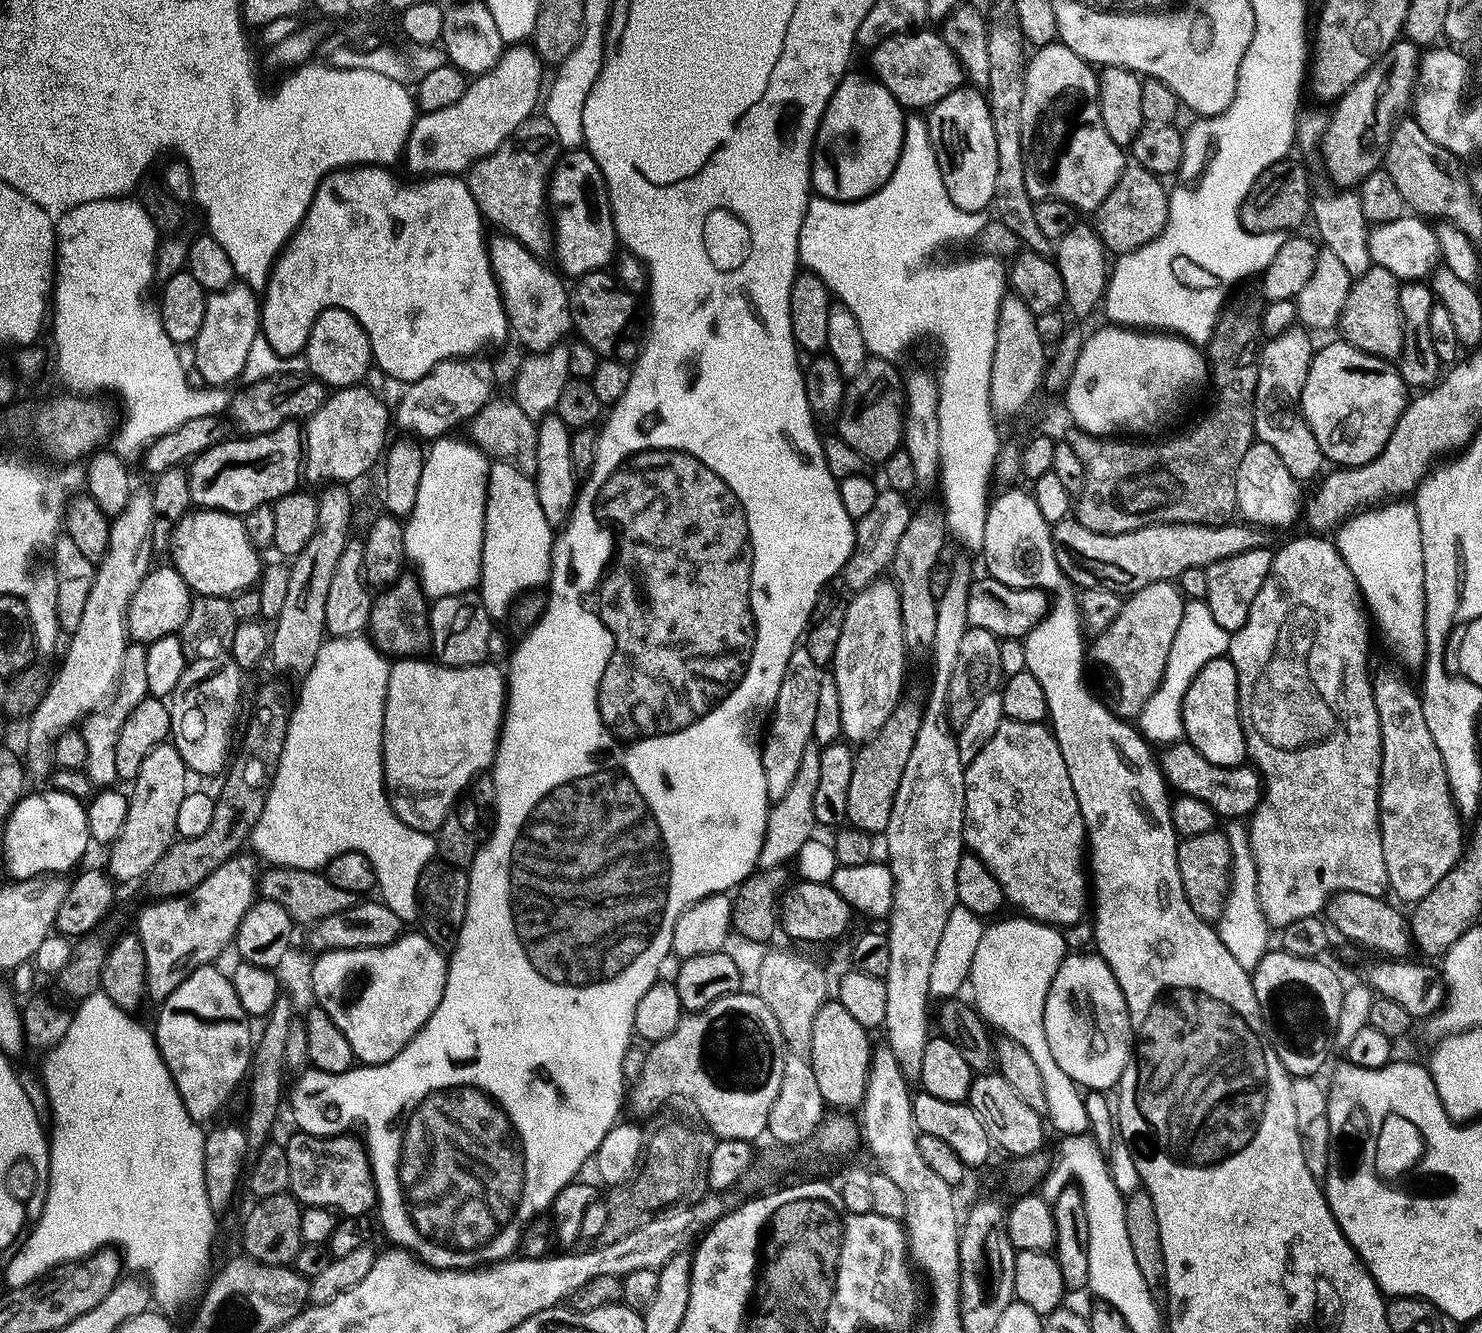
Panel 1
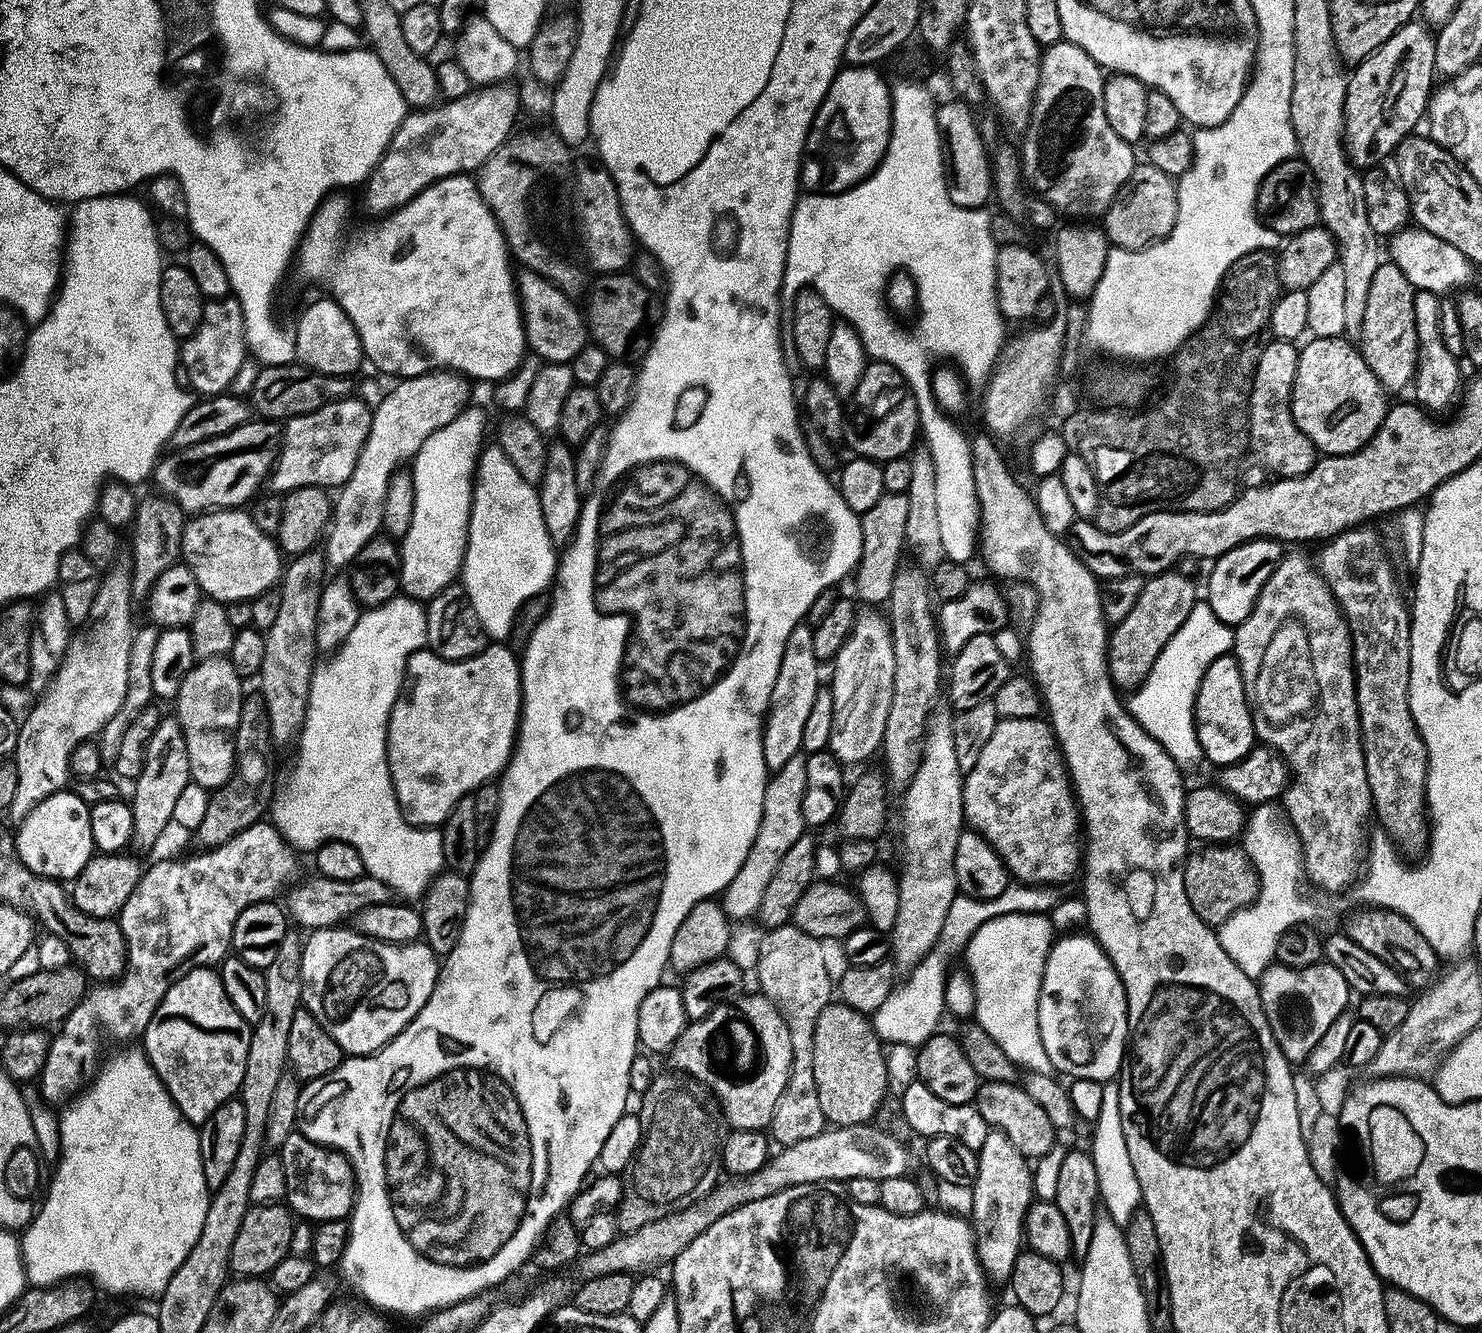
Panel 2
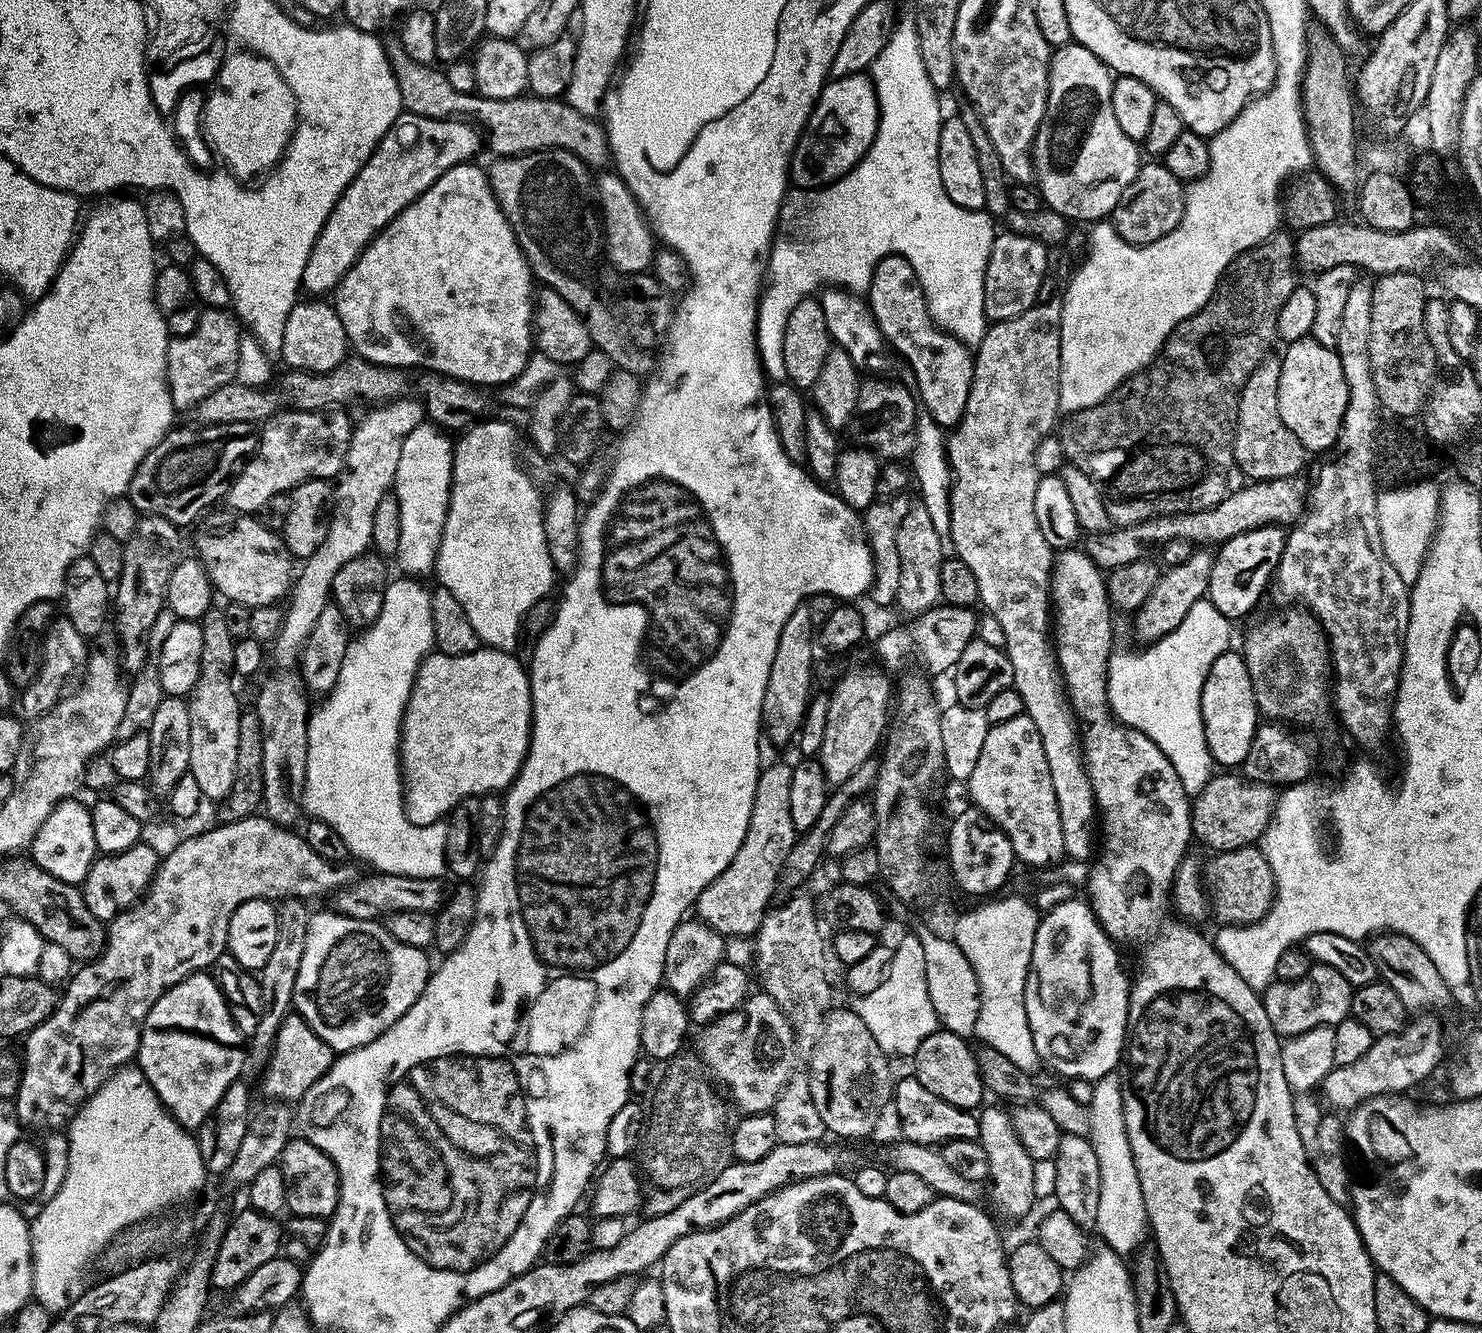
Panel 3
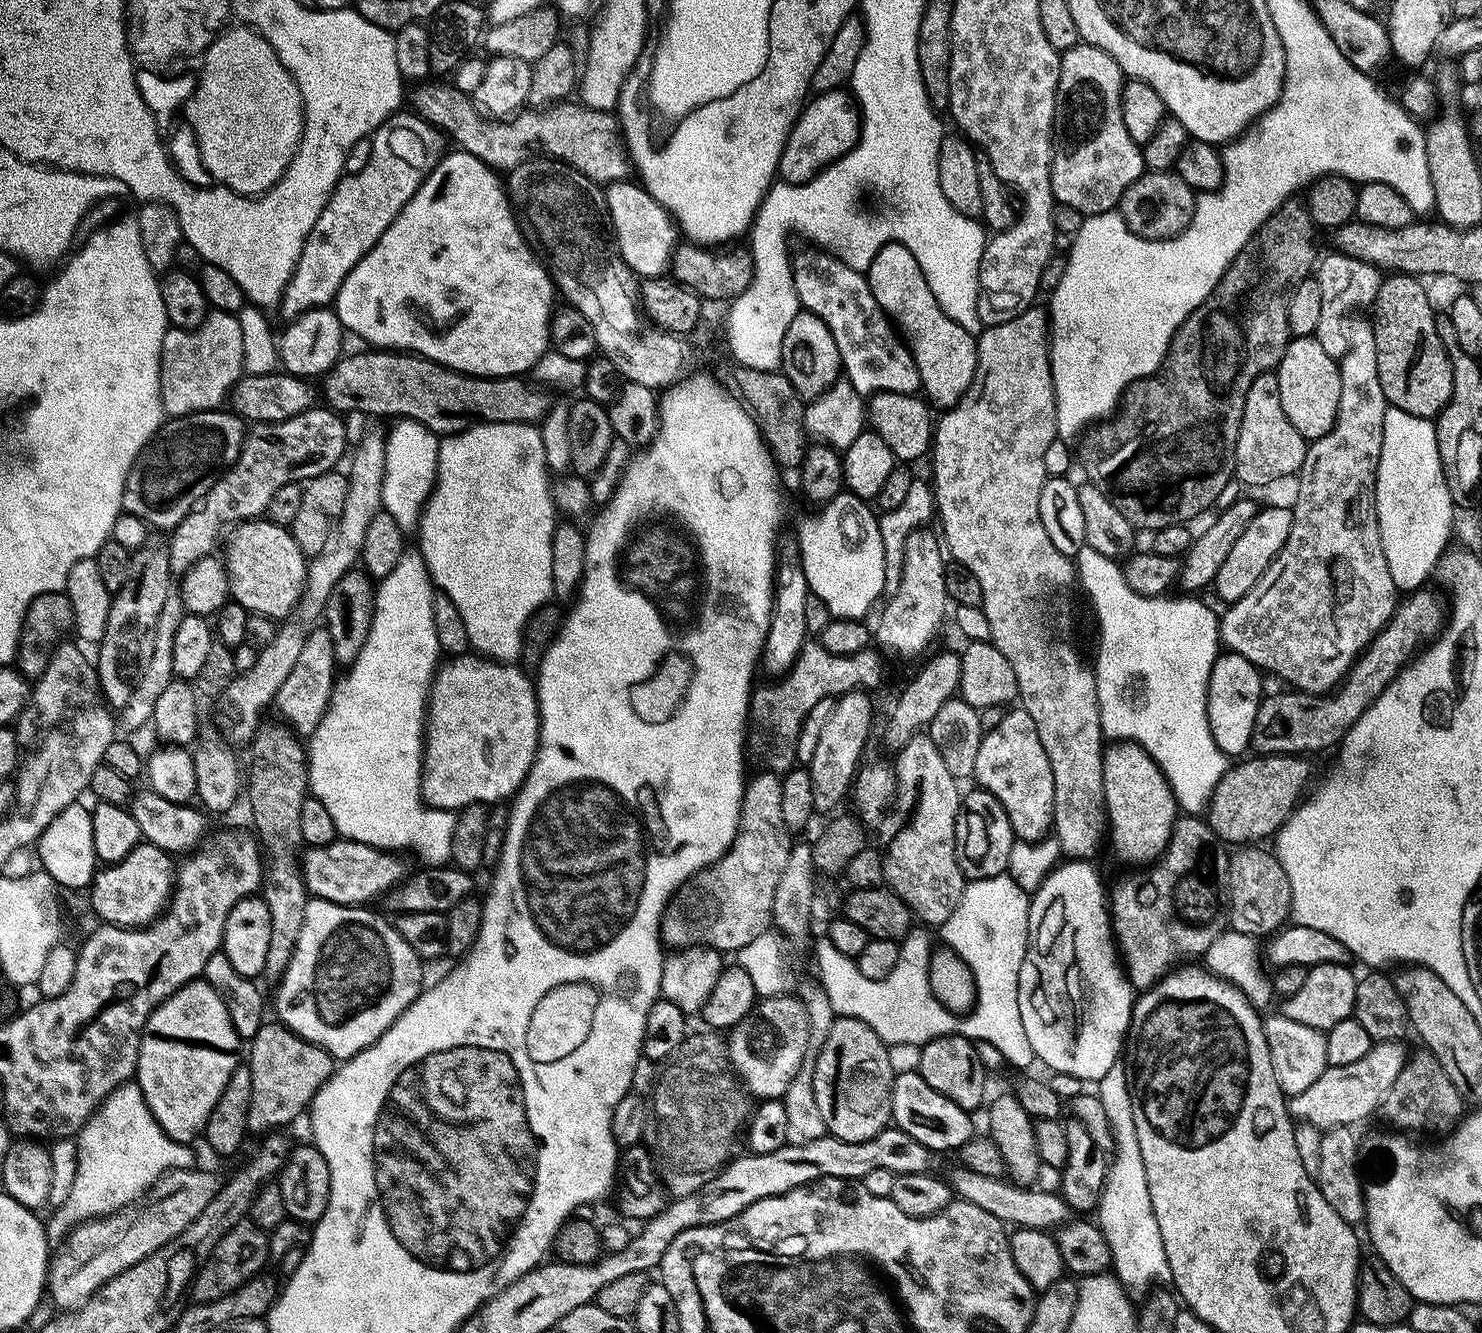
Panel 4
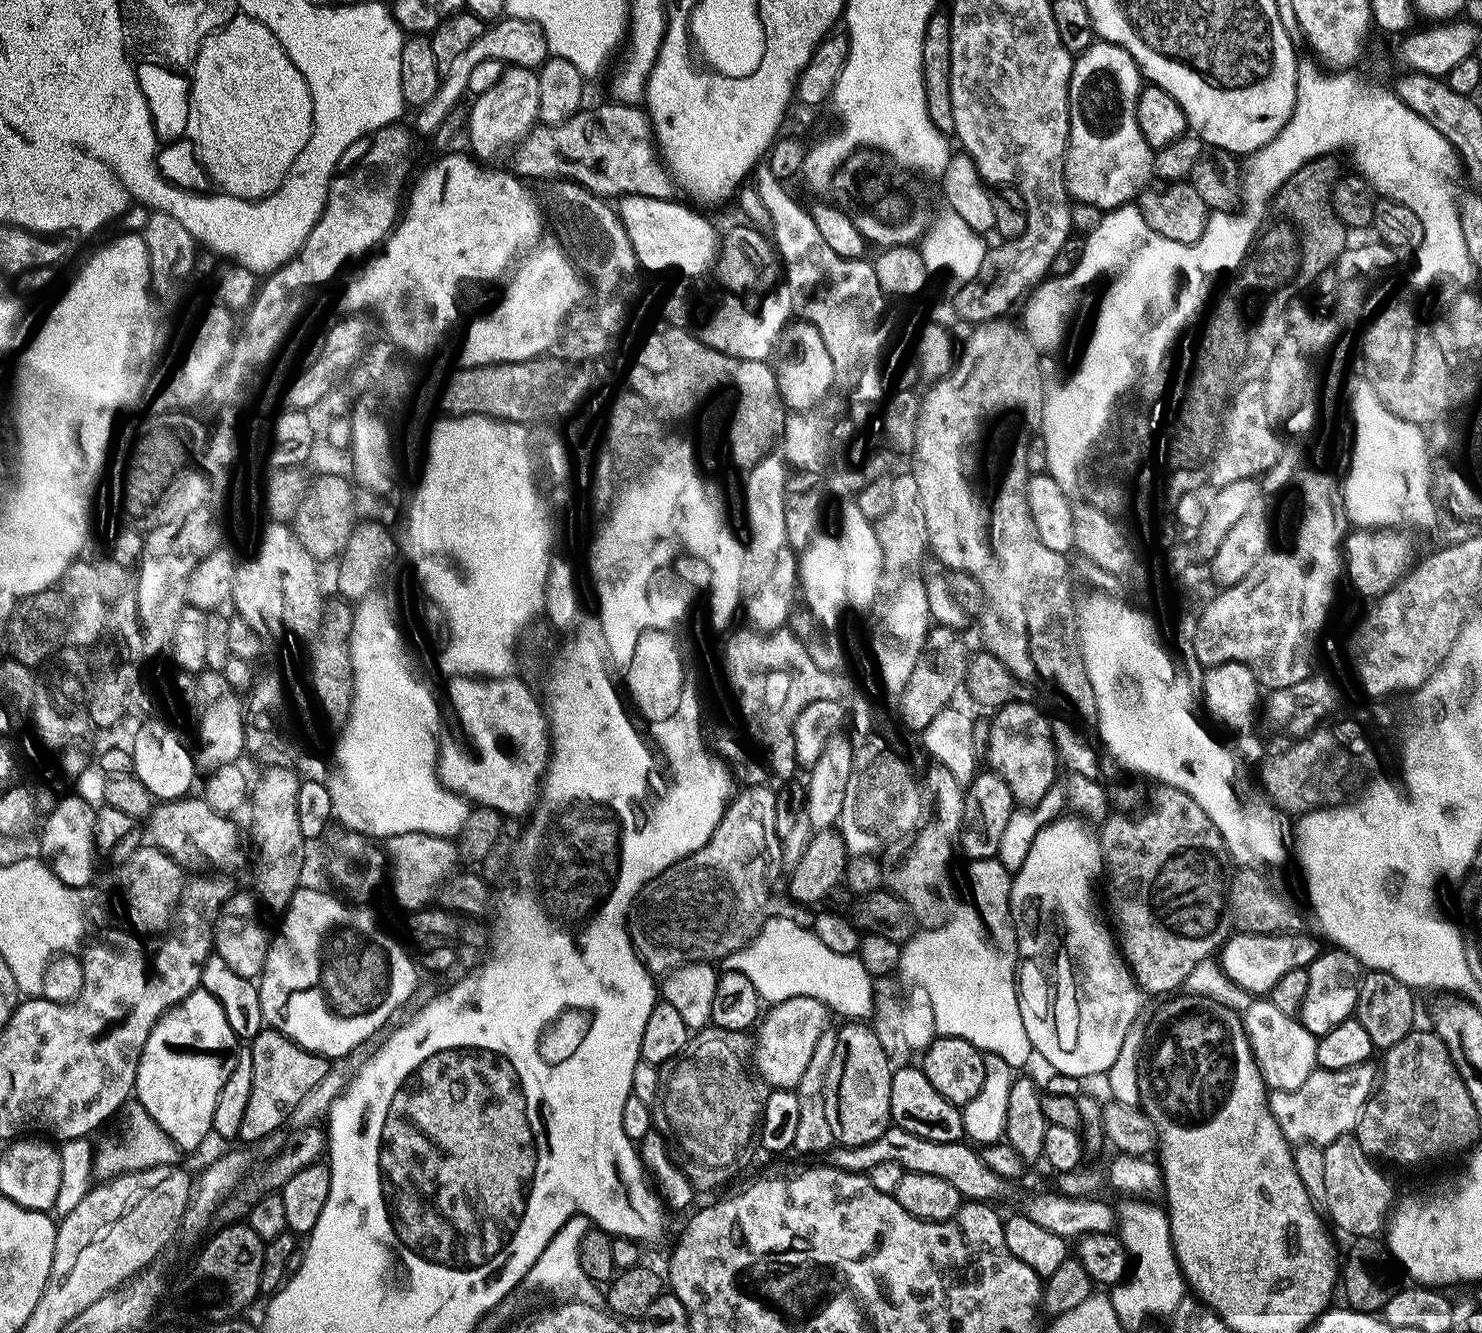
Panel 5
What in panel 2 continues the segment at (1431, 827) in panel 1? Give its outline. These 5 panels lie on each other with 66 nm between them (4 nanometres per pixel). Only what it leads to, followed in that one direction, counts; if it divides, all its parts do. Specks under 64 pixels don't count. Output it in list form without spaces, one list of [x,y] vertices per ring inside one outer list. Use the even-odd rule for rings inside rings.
[[[1355,528],[1343,532],[1338,537],[1333,537],[1320,552],[1319,558],[1316,558],[1316,564],[1320,575],[1328,583],[1328,587],[1335,594],[1336,600],[1341,606],[1341,612],[1344,614],[1344,619],[1348,621],[1348,628],[1352,632],[1353,644],[1353,660],[1356,668],[1356,697],[1358,698],[1359,714],[1360,714],[1360,729],[1363,734],[1364,757],[1367,764],[1367,780],[1370,782],[1373,809],[1375,817],[1379,818],[1384,826],[1383,831],[1397,842],[1397,845],[1403,851],[1420,853],[1425,849],[1430,838],[1430,830],[1428,827],[1428,819],[1426,813],[1426,783],[1428,780],[1428,751],[1425,748],[1424,739],[1422,739],[1420,731],[1417,728],[1417,723],[1414,722],[1413,711],[1410,710],[1410,670],[1411,670],[1411,611],[1409,607],[1402,602],[1402,594],[1398,580],[1394,574],[1394,570],[1384,552],[1384,548],[1380,542],[1379,536],[1369,528]]]

